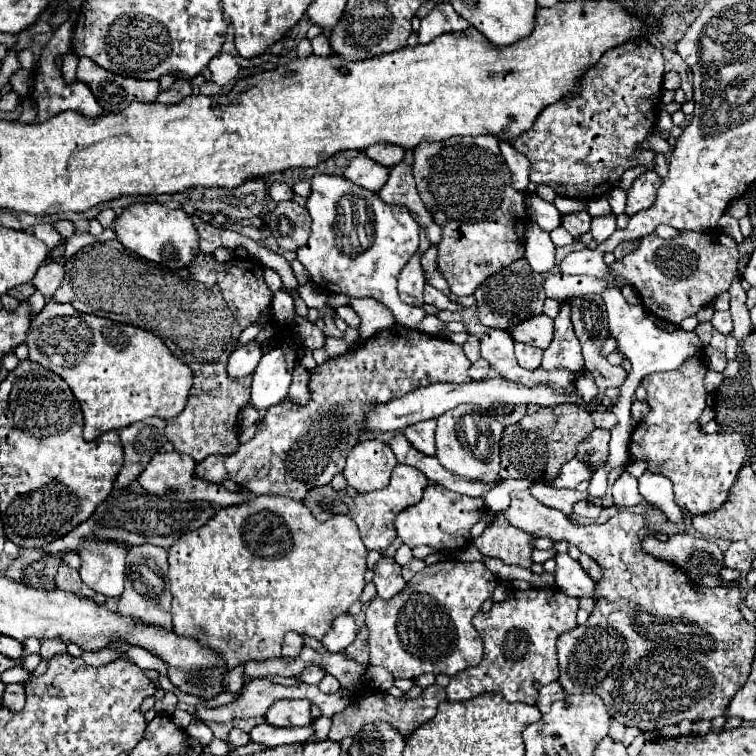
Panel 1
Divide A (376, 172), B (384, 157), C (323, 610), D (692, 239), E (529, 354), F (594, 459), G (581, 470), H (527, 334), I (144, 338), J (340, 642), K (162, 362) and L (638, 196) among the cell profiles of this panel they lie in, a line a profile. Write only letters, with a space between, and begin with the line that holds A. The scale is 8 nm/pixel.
A
B
C
D
E
F
G
H
I K
J
L

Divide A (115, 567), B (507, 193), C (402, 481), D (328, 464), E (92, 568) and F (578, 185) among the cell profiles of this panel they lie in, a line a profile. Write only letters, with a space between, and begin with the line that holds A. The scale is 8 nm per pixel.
A E
B
C
D
F

